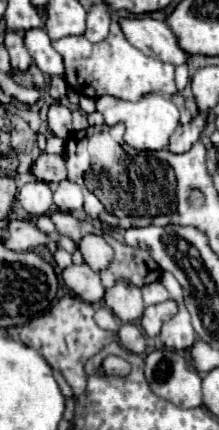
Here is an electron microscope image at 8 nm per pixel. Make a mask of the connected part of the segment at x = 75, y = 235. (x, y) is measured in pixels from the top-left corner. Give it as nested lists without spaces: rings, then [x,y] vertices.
[[[54,212],[54,214],[50,214],[50,218],[52,218],[52,222],[56,224],[58,232],[64,234],[64,236],[68,236],[68,238],[72,238],[76,244],[80,244],[80,240],[82,240],[84,236],[92,234],[92,224],[86,222],[86,220],[80,222],[80,220],[76,220],[72,214]]]

